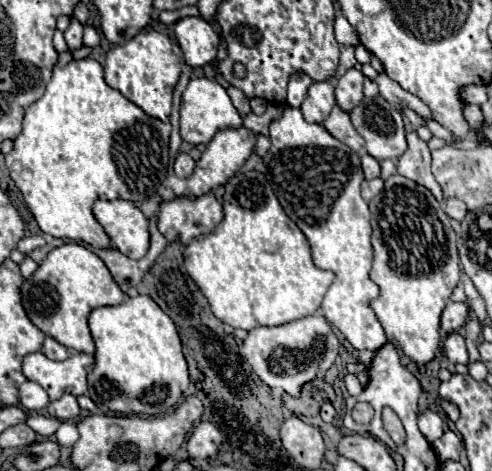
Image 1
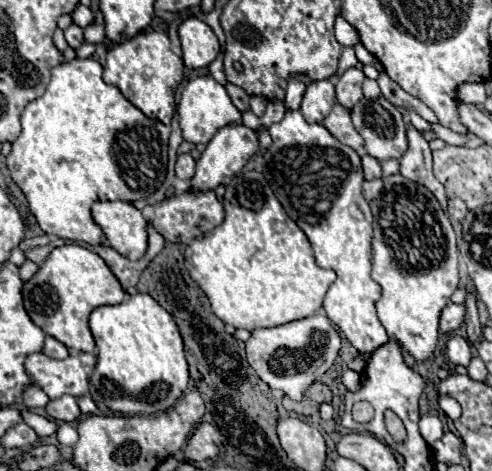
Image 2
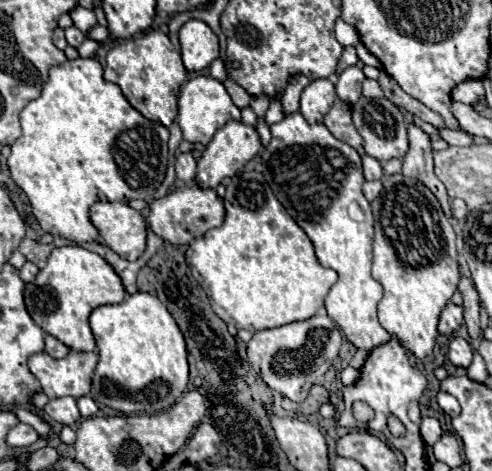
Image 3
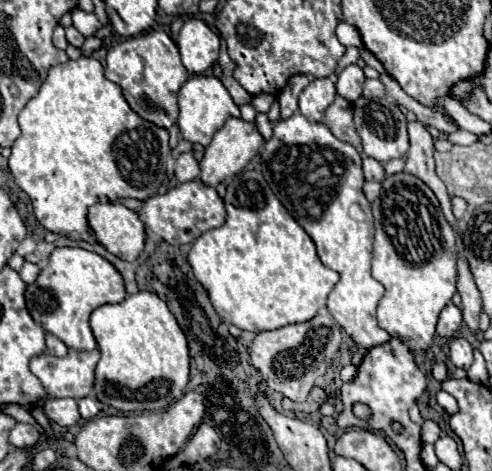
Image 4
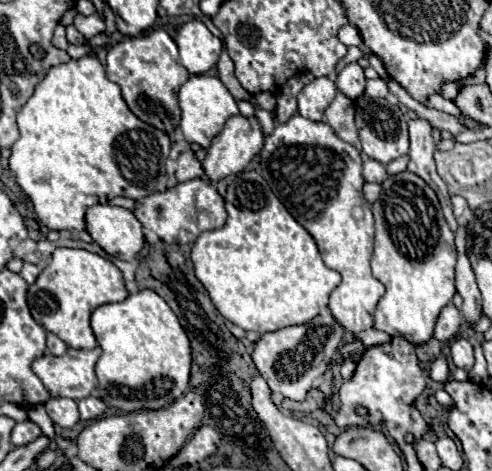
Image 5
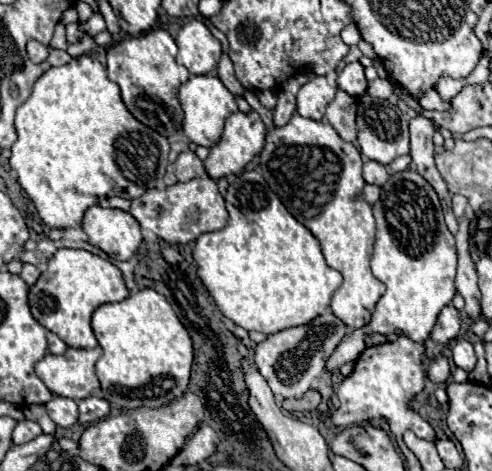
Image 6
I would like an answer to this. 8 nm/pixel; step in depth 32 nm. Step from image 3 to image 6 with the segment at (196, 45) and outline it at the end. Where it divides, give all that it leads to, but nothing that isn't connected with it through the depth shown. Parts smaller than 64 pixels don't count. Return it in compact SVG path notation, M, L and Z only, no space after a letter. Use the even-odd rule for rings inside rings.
M192 20L186 26L182 26L182 30L176 36L176 44L178 44L180 64L186 66L190 74L208 74L208 72L212 72L218 66L218 60L222 56L220 42L212 36L208 26L204 22L200 22L200 20Z

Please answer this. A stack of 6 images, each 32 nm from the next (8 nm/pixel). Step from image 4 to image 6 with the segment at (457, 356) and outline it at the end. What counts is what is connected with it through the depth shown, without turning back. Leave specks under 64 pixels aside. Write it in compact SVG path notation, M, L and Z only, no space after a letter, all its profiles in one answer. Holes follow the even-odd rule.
M458 340L454 346L452 346L452 360L458 368L466 370L466 372L472 372L476 368L476 354L474 354L474 348L468 340Z

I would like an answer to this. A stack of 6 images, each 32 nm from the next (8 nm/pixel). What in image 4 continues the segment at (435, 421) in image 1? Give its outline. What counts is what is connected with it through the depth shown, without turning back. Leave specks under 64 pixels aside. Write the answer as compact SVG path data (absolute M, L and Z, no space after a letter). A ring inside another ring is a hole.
M426 420L424 422L424 432L422 432L422 440L424 442L436 442L440 438L440 428L438 428L438 424L436 422L430 422L430 420Z

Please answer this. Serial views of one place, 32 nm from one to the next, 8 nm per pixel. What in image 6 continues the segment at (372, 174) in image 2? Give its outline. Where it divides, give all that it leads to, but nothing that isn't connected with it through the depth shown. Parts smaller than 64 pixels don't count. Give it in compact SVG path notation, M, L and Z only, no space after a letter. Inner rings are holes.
M364 160L364 180L368 184L376 184L376 186L384 186L388 180L388 172L380 162L374 160Z

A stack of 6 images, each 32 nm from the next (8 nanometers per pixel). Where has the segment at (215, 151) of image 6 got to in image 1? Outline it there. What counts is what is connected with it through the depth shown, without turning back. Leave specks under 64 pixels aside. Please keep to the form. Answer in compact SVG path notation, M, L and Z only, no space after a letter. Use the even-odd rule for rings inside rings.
M240 126L240 128L226 128L220 130L210 144L206 146L206 150L202 152L200 160L196 162L194 174L188 178L188 188L186 188L186 196L202 196L206 192L210 192L212 188L218 188L220 184L226 184L228 178L232 178L242 166L244 162L250 158L250 154L256 150L256 136L254 132L250 132L248 128Z

